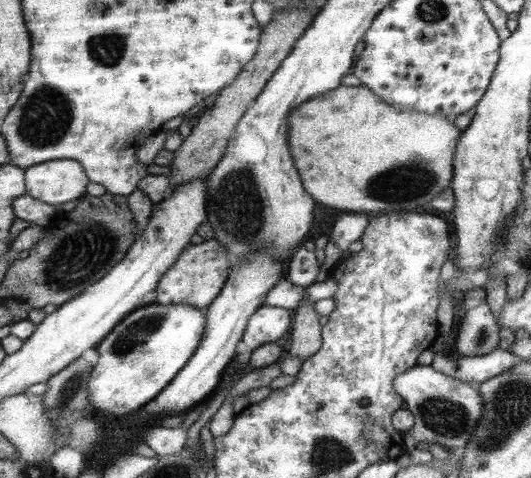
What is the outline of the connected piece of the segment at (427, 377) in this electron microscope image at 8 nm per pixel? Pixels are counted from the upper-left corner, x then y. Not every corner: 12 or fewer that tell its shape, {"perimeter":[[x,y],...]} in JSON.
{"perimeter":[[418,365],[394,377],[413,417],[404,449],[461,450],[482,404],[470,384]]}

